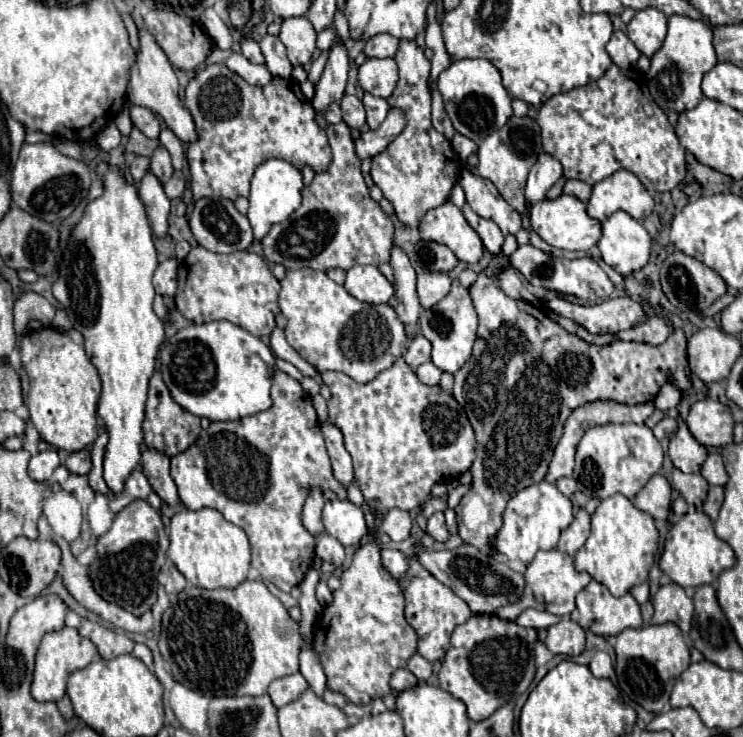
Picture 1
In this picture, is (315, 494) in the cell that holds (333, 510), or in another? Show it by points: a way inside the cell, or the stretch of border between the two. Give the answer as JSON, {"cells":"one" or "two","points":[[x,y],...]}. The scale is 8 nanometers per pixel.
{"cells":"two","points":[[325,501],[325,505],[322,511],[322,521],[325,527],[325,532]]}

